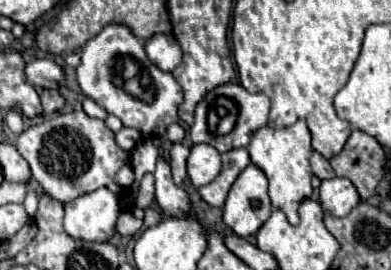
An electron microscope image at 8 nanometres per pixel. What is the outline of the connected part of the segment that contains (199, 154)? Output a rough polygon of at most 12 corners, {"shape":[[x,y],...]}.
{"shape":[[194,144],[188,176],[196,188],[220,174],[220,152]]}

